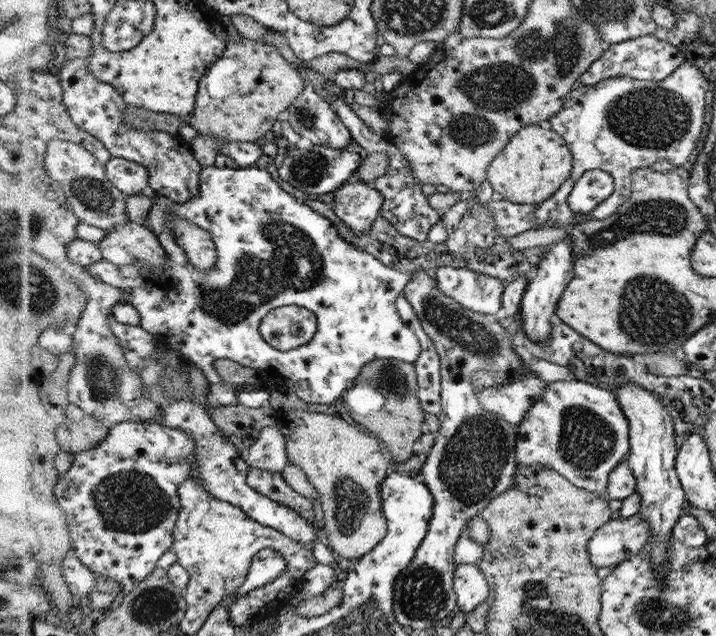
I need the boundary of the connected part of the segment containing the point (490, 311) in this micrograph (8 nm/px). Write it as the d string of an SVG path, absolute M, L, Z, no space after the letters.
M443 266L436 268L433 273L443 294L454 299L454 302L458 302L462 308L468 308L478 314L496 316L496 310L503 306L500 304L500 298L503 298L502 290L504 290L502 279L470 270L468 267Z

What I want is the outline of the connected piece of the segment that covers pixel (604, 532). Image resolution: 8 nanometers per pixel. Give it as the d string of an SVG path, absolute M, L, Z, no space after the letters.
M636 513L630 518L615 515L591 538L591 562L596 568L619 565L622 561L627 561L632 554L640 552L646 546L649 536L651 536L651 526L643 519L642 513Z

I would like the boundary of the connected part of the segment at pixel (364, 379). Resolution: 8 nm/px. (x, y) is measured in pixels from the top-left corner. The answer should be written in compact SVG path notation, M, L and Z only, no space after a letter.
M380 358L368 362L360 370L355 385L342 394L348 406L350 416L362 426L366 426L372 435L384 442L385 450L393 458L395 464L406 462L412 456L412 444L420 438L420 426L424 422L423 408L418 404L418 376L413 364L396 360L396 358Z

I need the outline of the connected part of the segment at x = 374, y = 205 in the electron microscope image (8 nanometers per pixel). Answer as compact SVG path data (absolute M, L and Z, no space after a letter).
M354 177L334 191L332 205L335 215L359 236L369 232L380 217L383 195L374 186Z

